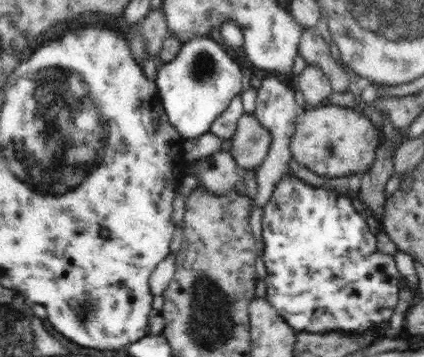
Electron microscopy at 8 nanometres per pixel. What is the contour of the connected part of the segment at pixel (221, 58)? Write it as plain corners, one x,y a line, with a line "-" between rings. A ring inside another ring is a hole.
194,38
185,43
171,62
157,68
155,83
167,121
180,133
182,140
197,139
209,132
211,124
241,95
242,62
236,61
218,42
210,38

